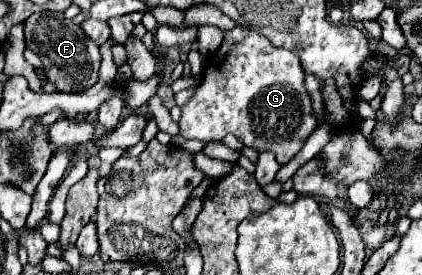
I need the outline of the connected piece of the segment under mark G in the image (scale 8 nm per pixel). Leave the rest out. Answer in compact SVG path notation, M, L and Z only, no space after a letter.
M246 26L224 30L224 40L210 56L202 72L202 82L196 88L192 100L182 106L182 118L178 124L184 138L194 138L200 142L222 140L226 134L234 134L244 146L252 146L258 152L274 152L280 166L302 148L306 138L318 126L310 108L310 96L304 88L304 72L300 68L298 56L286 48L272 46L266 38Z

